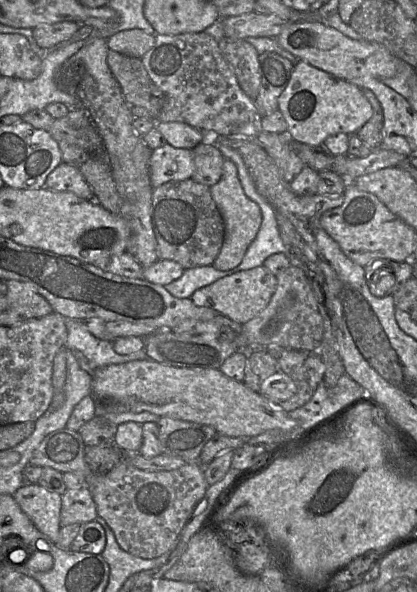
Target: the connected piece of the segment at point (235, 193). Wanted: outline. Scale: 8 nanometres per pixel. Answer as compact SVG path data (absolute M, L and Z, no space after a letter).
M224 159L222 177L210 189L225 228L224 241L213 266L219 271L231 270L241 263L248 247L255 239L262 223L262 213L260 207L244 193L238 178L237 167L229 159Z

